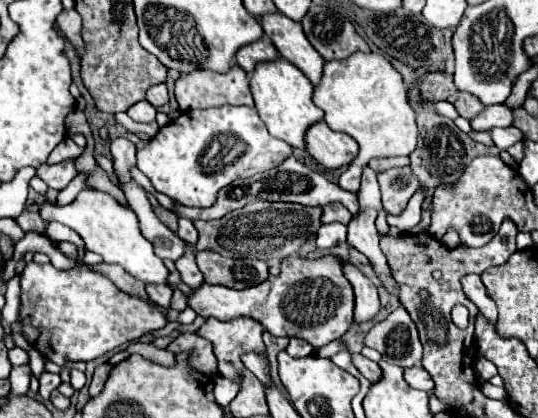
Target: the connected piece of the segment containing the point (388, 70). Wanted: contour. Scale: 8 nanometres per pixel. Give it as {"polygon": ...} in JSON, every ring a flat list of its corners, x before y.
{"polygon":[[354,53,348,59,342,59,342,61,326,61,324,63,322,79,314,87,314,103,324,109,324,113,326,113,324,115,324,121,328,123,328,127,332,127,334,131,348,133,350,137,356,139,356,143,360,147,356,159,340,175,340,187,342,189,346,189,350,193,358,193,362,167,368,165,370,159,398,156,408,157,416,149,416,143,418,143,418,127,416,127,416,119,414,119,414,109,410,107,406,93,408,93,408,89,402,83,402,75,380,53]]}

